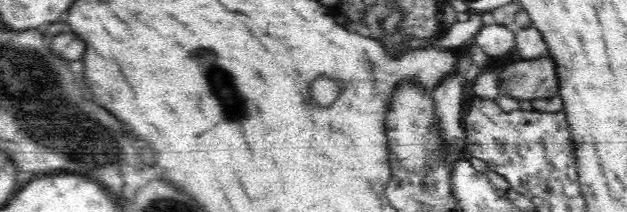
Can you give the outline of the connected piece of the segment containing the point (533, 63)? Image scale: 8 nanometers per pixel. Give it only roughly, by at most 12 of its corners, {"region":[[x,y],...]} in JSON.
{"region":[[550,57],[491,70],[519,101],[558,96]]}

